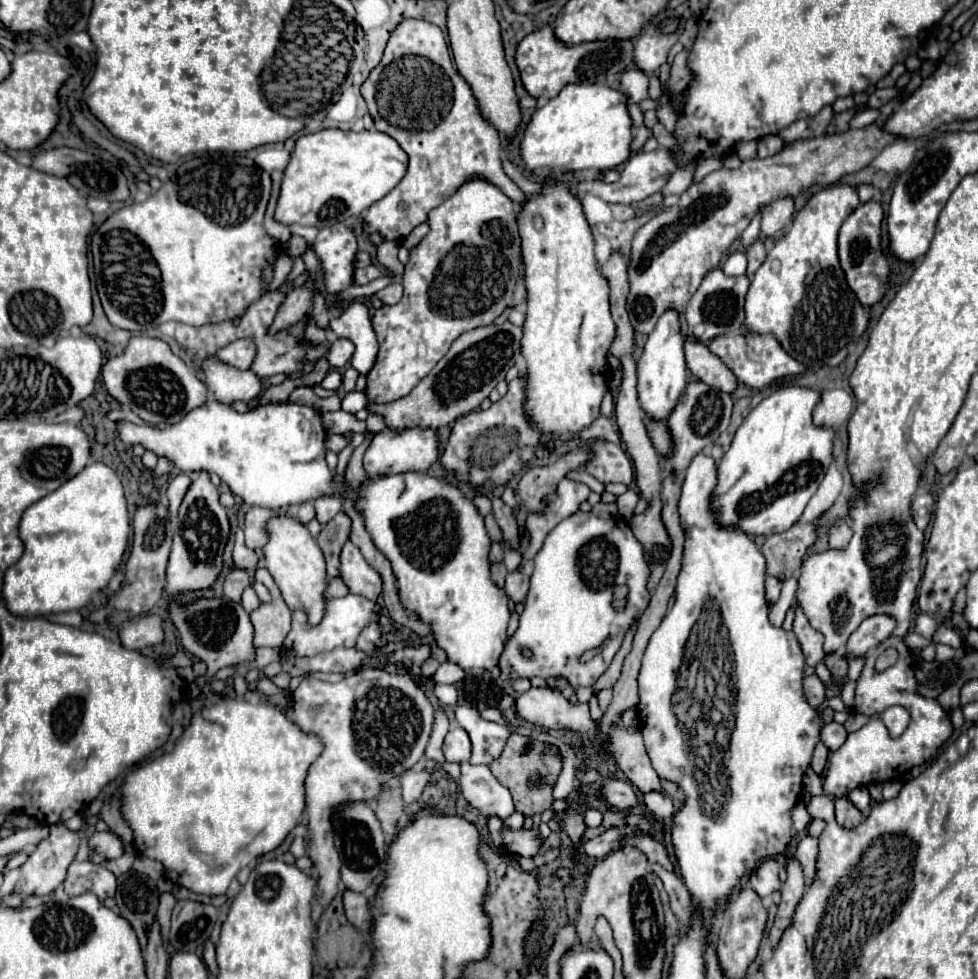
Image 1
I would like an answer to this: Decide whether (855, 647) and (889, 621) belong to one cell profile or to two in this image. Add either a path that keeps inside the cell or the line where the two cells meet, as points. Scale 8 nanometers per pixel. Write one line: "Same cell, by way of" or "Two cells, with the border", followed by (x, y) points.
Same cell, by way of (855, 642), (872, 621)

